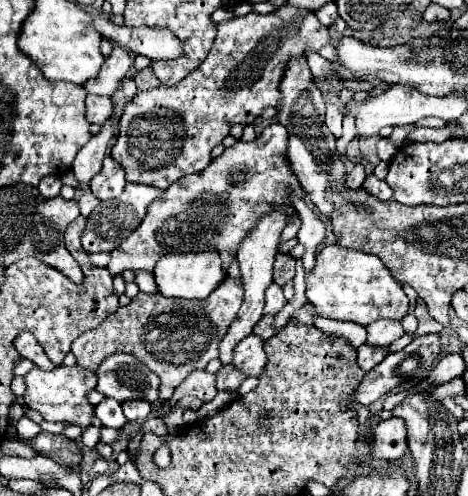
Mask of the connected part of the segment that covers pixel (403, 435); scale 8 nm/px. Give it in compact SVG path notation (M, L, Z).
M389 418L377 424L373 444L373 456L381 460L395 460L409 452L407 446L407 426L403 418Z

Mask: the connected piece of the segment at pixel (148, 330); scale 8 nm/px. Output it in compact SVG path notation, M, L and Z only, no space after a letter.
M227 276L217 290L205 300L181 300L165 298L163 294L139 292L127 306L119 306L101 326L83 332L71 346L77 364L87 366L95 372L99 362L113 352L129 352L149 366L161 380L159 400L169 400L173 390L185 380L193 370L203 370L209 360L217 358L217 346L235 320L237 310L243 304L243 284L241 278Z

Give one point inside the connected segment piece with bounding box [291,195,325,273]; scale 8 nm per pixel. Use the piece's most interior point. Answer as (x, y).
(312, 232)

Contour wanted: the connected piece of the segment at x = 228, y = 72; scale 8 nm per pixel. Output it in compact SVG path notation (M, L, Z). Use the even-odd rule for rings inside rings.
M293 10L291 20L281 18L279 12L265 16L251 12L243 18L219 22L213 48L195 72L183 78L177 86L161 84L157 88L141 90L123 106L119 136L111 148L111 156L125 170L127 182L149 184L159 190L169 188L169 184L187 174L201 172L211 162L211 150L221 144L233 124L251 124L259 118L265 106L279 104L279 80L289 58L293 54L305 54L305 48L317 52L325 44L329 44L329 30L321 26L309 10Z

